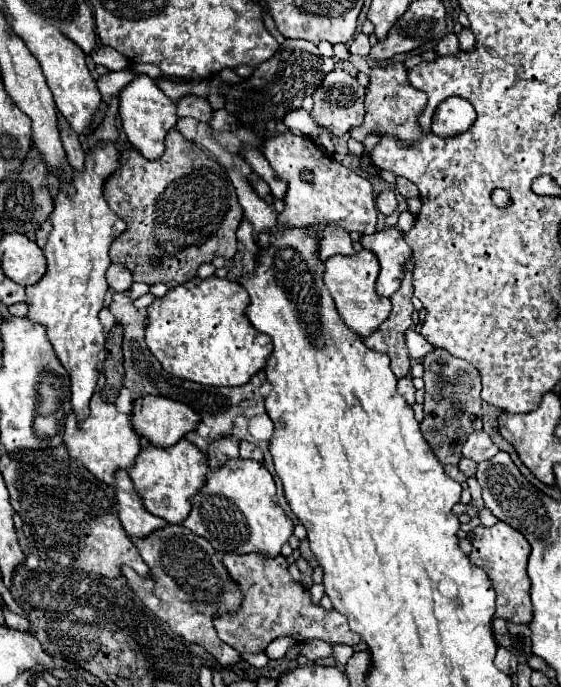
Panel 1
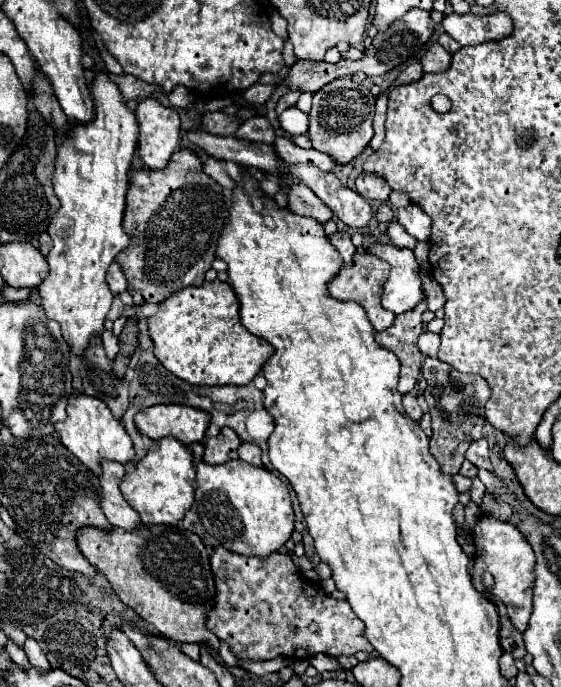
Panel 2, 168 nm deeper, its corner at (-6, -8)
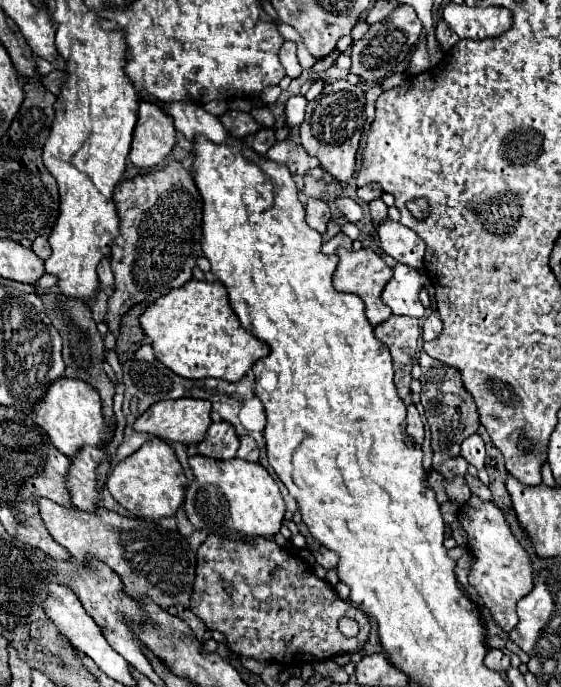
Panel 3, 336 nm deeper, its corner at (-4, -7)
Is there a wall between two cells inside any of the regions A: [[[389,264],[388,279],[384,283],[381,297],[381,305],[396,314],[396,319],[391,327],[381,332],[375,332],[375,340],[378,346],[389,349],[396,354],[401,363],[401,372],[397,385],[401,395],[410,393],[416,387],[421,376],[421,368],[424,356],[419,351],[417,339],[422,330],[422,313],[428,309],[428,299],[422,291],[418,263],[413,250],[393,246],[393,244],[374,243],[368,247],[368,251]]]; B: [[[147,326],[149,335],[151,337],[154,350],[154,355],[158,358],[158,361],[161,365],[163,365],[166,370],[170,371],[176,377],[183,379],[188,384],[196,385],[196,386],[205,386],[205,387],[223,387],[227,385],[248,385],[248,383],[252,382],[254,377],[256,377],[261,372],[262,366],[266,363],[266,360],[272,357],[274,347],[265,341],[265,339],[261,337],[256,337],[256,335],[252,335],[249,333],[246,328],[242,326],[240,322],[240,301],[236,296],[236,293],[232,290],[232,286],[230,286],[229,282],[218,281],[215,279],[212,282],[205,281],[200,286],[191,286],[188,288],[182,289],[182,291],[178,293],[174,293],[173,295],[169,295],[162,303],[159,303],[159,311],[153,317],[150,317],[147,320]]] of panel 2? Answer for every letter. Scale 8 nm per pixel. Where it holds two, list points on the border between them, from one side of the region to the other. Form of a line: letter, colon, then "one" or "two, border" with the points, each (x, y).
A: two, border (425, 296), (410, 309), (396, 315)
B: one

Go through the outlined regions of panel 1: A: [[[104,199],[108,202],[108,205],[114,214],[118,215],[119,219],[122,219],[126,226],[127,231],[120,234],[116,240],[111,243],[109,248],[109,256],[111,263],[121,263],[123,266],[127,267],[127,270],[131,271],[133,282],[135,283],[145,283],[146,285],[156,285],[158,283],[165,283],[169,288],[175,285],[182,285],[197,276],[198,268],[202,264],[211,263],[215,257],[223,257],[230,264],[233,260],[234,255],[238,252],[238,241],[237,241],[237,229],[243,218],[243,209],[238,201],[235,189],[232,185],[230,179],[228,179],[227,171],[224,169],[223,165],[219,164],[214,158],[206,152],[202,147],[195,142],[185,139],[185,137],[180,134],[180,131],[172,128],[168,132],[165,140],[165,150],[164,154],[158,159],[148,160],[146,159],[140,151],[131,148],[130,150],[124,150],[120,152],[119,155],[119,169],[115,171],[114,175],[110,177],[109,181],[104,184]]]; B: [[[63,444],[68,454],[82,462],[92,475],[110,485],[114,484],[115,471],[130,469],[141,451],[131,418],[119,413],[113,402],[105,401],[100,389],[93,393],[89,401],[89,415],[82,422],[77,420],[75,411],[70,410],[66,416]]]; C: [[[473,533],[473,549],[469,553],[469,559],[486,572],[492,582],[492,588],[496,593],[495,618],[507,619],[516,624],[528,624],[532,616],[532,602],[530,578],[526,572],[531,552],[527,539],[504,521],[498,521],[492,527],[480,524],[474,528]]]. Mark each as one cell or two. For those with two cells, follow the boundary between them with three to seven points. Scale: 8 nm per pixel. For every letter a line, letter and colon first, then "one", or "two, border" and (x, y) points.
A: one
B: one
C: one

